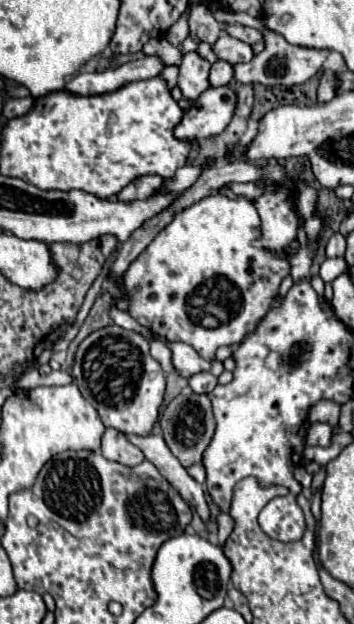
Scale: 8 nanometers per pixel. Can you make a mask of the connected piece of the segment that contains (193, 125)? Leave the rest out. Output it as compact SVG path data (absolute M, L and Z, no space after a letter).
M209 87L191 109L185 113L181 125L175 127L179 139L195 141L199 137L209 137L221 133L237 107L237 93L229 87Z

